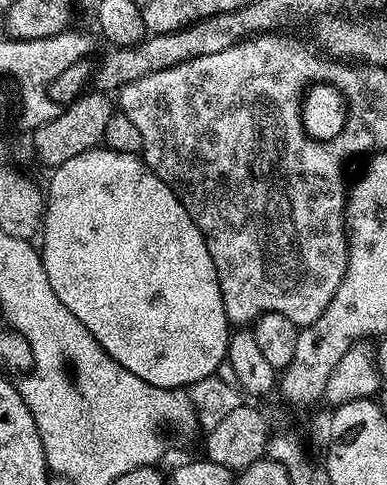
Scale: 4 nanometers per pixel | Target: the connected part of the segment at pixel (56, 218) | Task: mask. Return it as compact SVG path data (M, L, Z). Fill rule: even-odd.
M98 146L87 150L83 154L75 154L75 158L70 158L63 162L63 166L52 169L47 187L47 199L45 202L45 219L43 221L43 235L40 237L39 251L41 261L47 270L47 282L51 282L51 290L87 326L87 330L103 346L107 355L119 362L135 378L143 378L143 382L151 382L151 386L160 388L184 388L200 379L216 373L218 366L227 360L229 351L229 338L231 335L231 321L223 306L223 294L219 290L217 281L217 271L215 262L211 262L211 254L207 250L207 242L195 226L191 214L183 206L183 202L177 197L171 185L159 179L154 172L146 166L144 159L140 155L131 152L116 152L104 146Z

